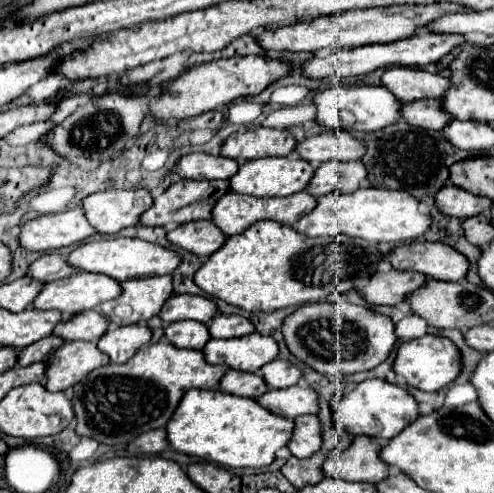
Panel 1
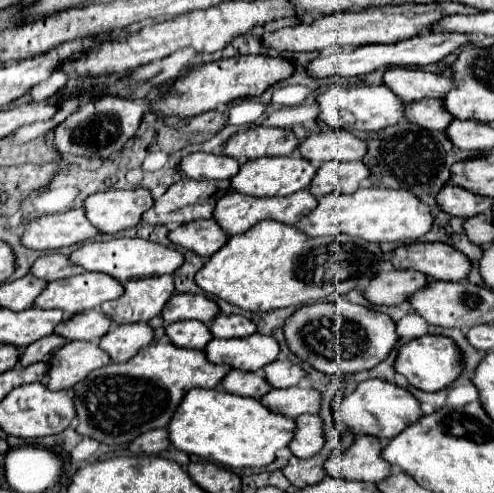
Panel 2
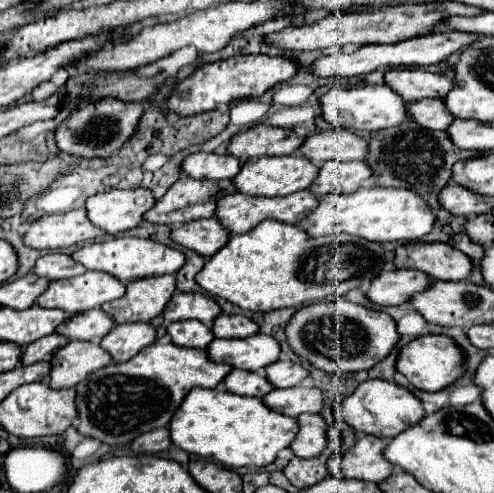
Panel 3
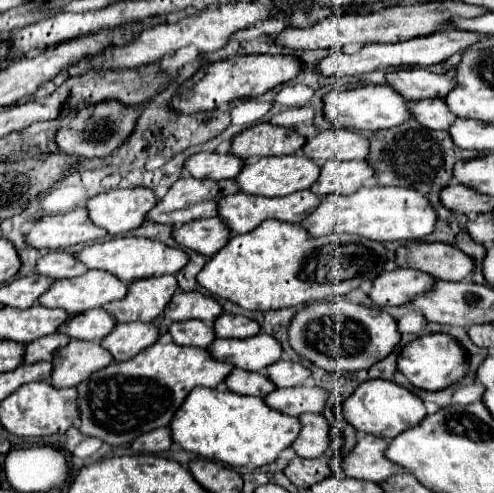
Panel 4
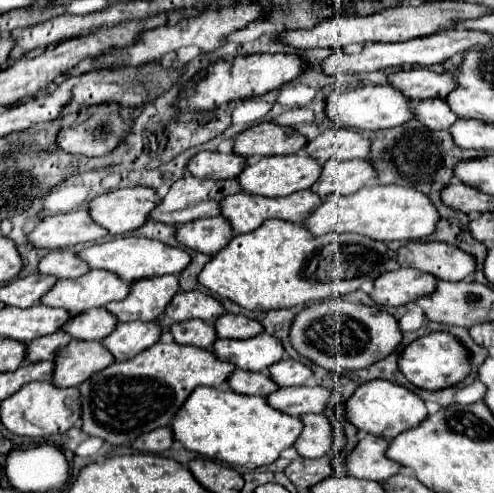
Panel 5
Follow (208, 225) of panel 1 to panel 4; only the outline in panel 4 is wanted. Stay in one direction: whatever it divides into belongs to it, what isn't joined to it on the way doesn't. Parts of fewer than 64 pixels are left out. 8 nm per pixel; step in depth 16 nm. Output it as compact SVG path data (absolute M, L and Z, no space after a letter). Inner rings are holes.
M202 218L188 224L182 224L172 232L172 238L204 256L214 256L230 240L232 232L222 224L220 218Z

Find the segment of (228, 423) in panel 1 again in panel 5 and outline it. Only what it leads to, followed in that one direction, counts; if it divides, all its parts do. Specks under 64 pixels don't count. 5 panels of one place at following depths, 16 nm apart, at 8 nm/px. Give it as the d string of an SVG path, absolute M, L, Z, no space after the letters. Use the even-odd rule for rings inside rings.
M200 386L194 388L186 404L176 412L172 420L172 434L186 450L210 460L220 460L230 466L268 466L284 448L294 444L300 434L300 420L272 410L266 398Z

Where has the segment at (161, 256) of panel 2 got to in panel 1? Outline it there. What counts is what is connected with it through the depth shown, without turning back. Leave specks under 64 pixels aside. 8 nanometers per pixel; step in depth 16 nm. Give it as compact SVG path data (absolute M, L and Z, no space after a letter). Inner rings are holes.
M110 238L110 240L94 240L78 246L66 256L68 264L80 272L96 272L114 278L116 282L124 282L130 278L154 276L154 274L172 274L172 270L180 264L180 256L168 248L162 248L152 242L144 242L138 238Z

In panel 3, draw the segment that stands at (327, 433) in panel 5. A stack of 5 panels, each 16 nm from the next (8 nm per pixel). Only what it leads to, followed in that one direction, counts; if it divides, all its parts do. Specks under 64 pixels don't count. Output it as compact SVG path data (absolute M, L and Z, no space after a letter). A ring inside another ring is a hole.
M318 414L298 416L298 434L292 440L290 448L298 458L318 456L326 448L326 420Z

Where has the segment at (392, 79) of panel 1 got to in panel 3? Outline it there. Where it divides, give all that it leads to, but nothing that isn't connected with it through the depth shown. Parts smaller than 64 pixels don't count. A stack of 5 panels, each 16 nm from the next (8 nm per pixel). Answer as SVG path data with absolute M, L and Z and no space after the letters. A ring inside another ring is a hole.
M396 68L384 74L384 82L404 100L416 102L422 98L444 98L452 90L452 78L432 74L422 68Z

